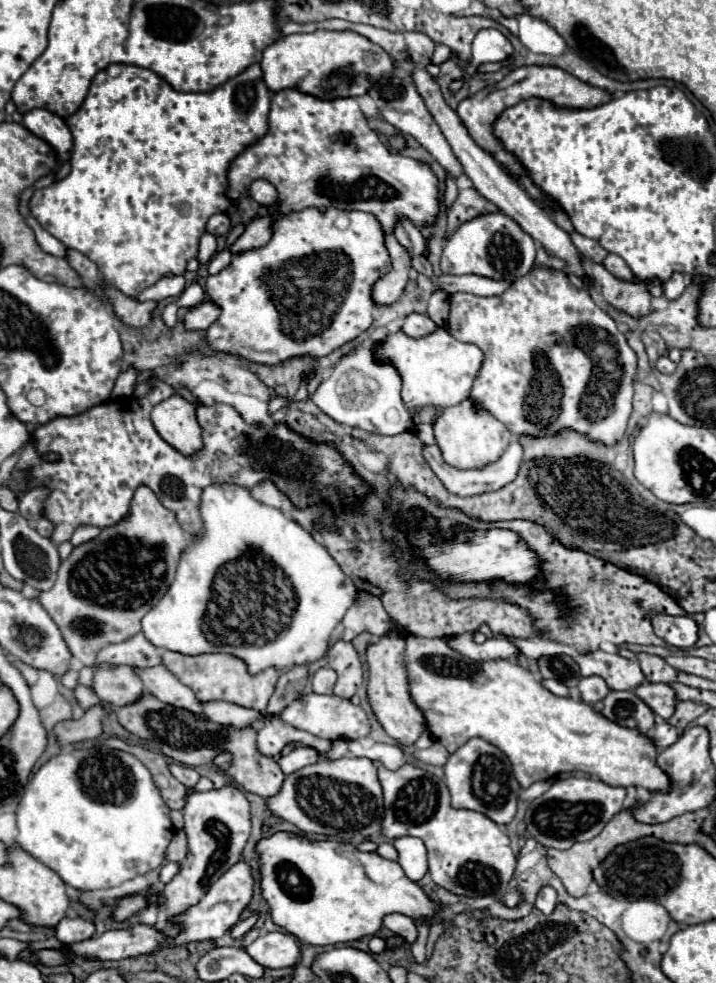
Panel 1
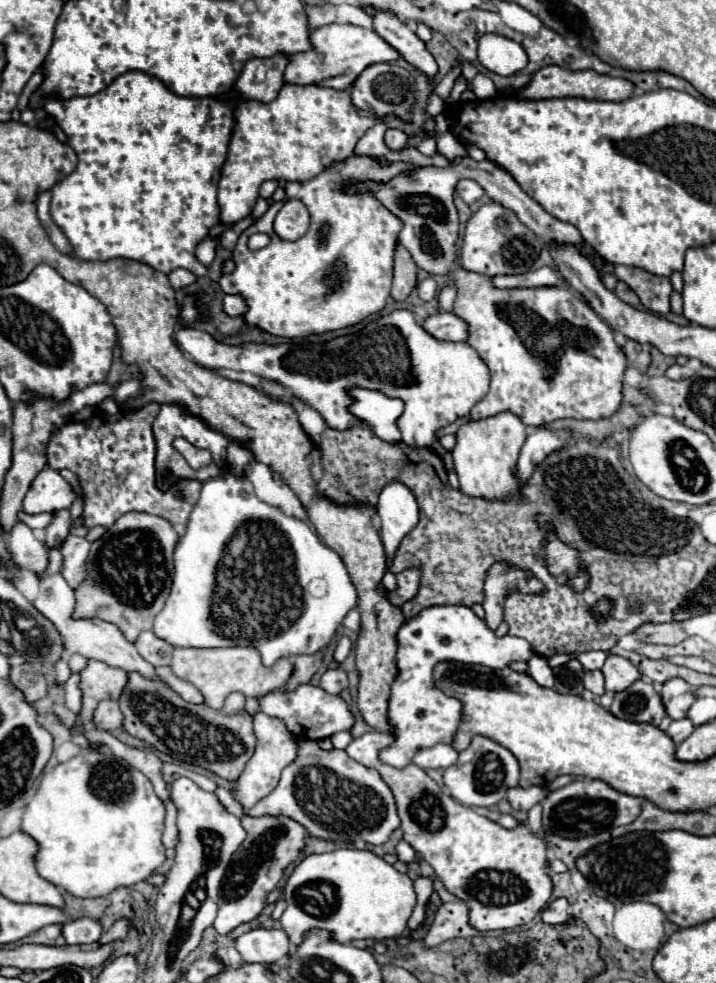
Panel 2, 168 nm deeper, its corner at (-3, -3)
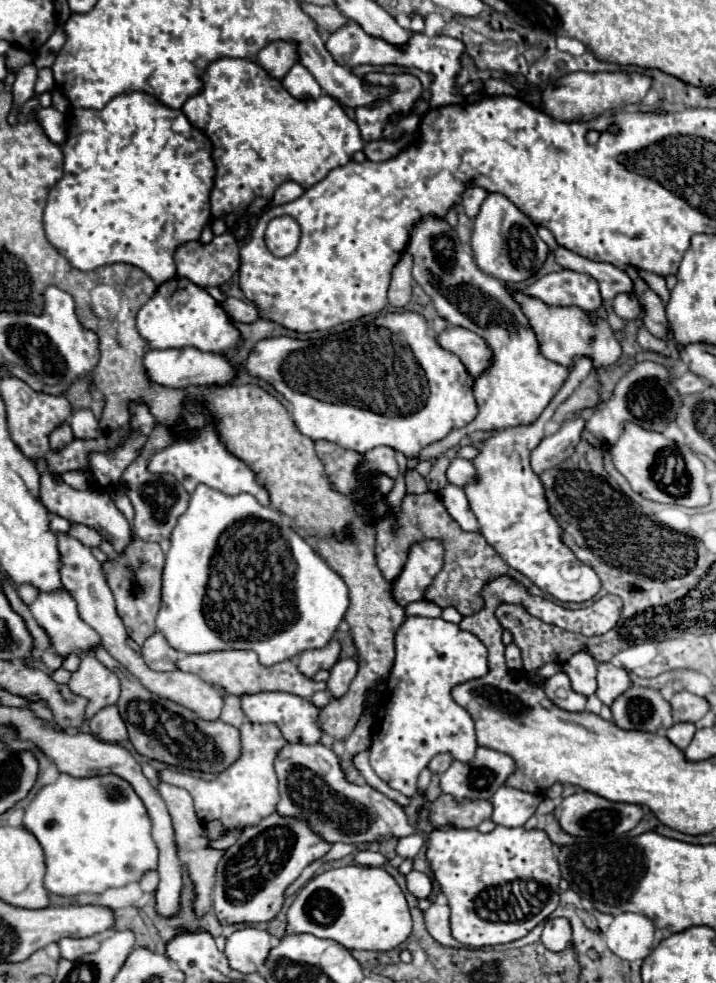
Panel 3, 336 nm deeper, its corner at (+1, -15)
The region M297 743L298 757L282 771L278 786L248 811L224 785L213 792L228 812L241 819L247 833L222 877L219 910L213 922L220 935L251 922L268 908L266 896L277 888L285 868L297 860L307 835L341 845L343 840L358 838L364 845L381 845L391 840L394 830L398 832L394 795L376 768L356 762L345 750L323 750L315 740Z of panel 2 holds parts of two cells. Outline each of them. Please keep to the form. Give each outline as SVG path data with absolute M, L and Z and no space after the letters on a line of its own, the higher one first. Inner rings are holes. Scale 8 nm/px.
M297 740L298 757L282 771L280 782L275 790L262 798L253 808L249 808L247 815L286 816L298 822L308 835L328 842L344 844L343 840L364 840L362 844L381 845L391 840L390 834L398 832L400 820L398 817L394 795L382 780L376 768L363 766L347 756L345 750L332 749L326 751L319 748L315 740Z
M224 785L217 786L213 794L216 794L228 812L241 819L247 833L246 840L232 856L230 865L222 877L219 910L213 922L213 928L216 933L225 935L241 924L251 922L265 908L268 908L266 896L277 888L285 868L297 860L305 846L304 838L308 835L308 831L286 816L247 815L246 809L234 799L232 791L226 789Z

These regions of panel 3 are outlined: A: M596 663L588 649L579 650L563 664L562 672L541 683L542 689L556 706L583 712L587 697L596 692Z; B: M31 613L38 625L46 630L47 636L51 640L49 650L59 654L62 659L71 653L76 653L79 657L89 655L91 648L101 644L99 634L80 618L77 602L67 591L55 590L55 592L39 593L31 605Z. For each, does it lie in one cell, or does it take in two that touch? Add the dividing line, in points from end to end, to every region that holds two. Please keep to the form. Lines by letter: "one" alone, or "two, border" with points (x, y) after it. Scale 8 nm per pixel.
A: two, border (563, 670), (569, 679), (571, 687), (575, 691), (587, 696)
B: one

